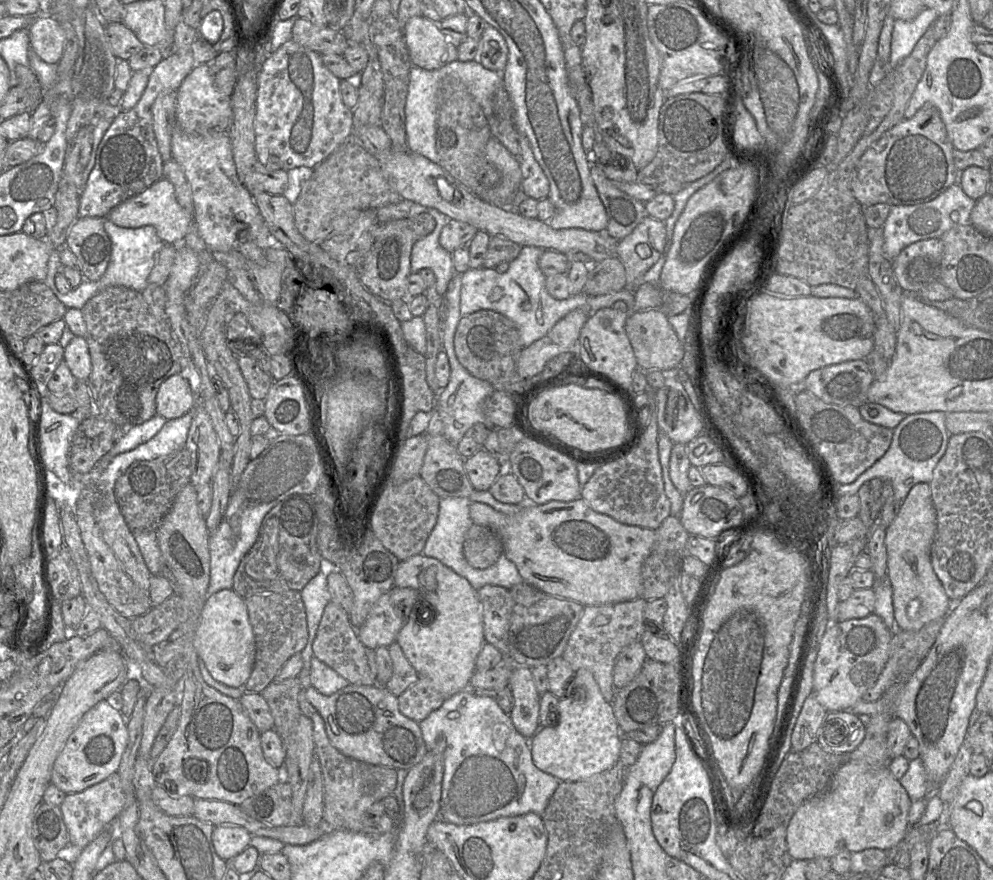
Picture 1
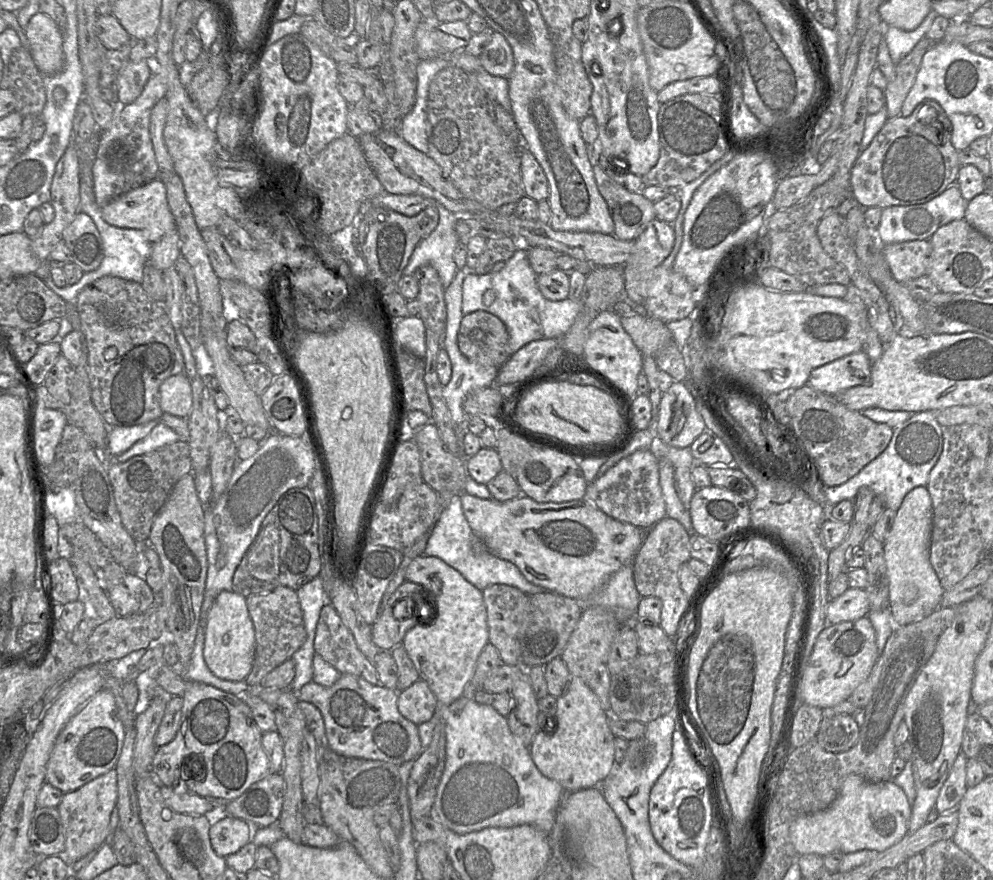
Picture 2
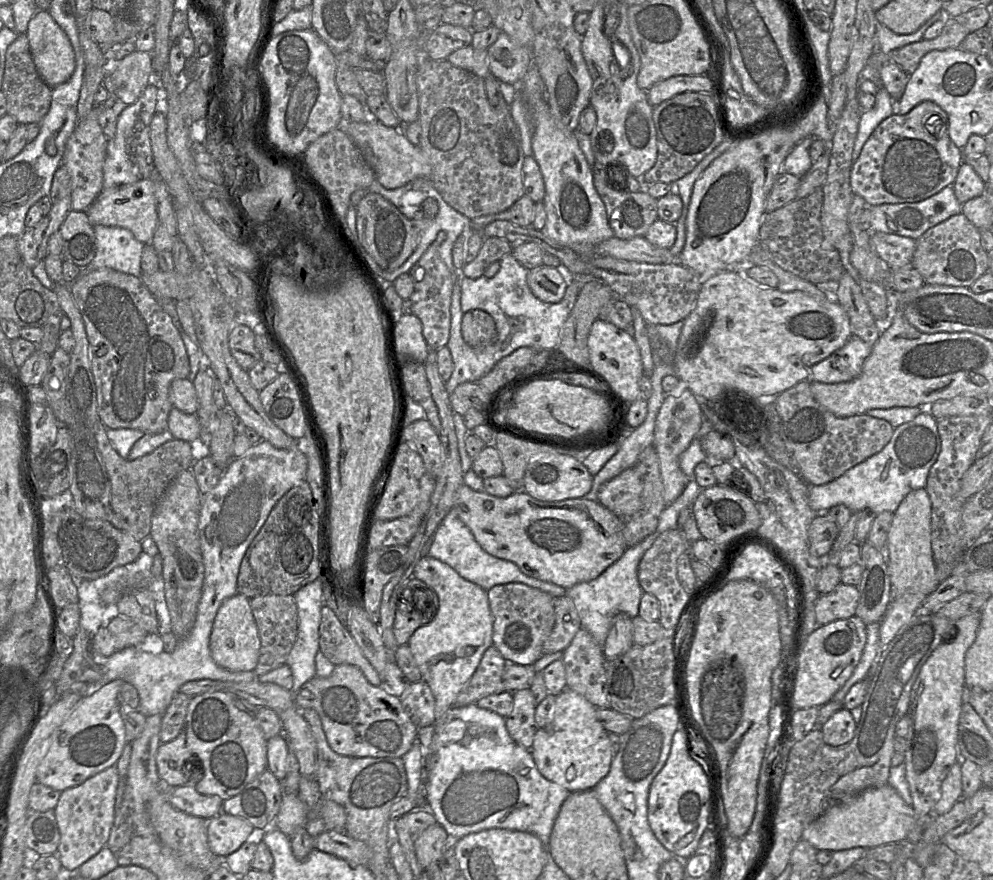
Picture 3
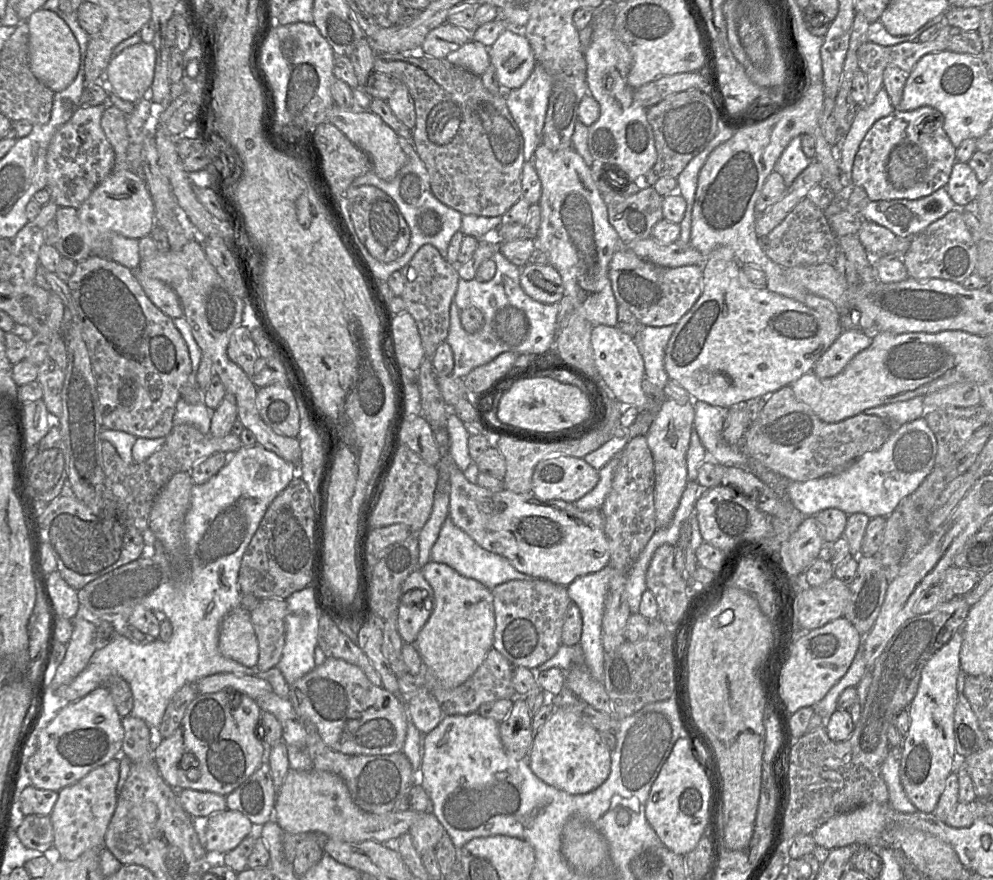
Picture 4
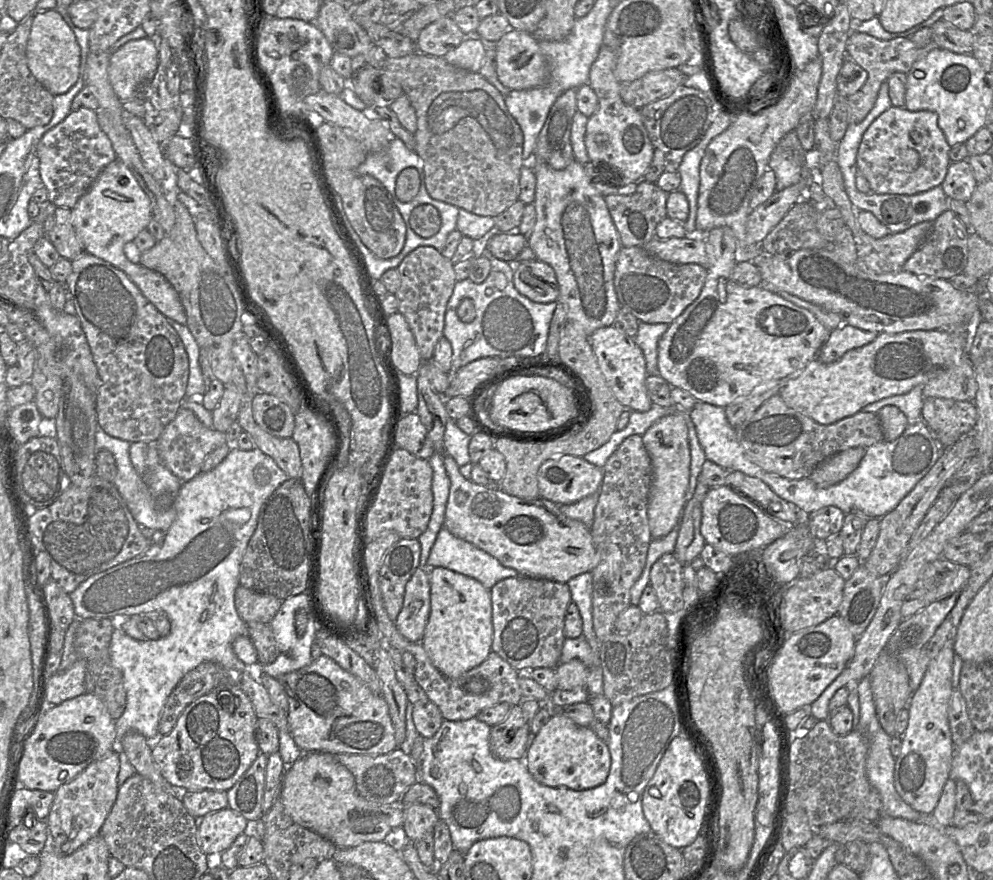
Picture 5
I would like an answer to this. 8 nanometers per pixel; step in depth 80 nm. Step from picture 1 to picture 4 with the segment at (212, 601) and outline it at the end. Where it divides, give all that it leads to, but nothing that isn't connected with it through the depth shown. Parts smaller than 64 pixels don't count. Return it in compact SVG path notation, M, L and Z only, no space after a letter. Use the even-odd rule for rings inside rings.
M239 606L223 619L218 646L223 656L248 668L256 667L259 647L249 611Z

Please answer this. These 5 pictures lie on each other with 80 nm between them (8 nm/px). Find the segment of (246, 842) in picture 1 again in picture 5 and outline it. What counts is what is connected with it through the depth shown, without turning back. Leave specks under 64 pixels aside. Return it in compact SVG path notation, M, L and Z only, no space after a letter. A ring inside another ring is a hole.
M229 807L196 819L198 842L205 854L227 850L248 824L242 814Z

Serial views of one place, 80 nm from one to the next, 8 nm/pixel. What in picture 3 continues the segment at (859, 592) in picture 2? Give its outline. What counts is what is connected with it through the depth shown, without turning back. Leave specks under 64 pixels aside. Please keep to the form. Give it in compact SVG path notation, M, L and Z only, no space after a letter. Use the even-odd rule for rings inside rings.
M843 583L838 584L832 592L820 595L815 603L818 625L851 618L855 615L858 600L857 588Z

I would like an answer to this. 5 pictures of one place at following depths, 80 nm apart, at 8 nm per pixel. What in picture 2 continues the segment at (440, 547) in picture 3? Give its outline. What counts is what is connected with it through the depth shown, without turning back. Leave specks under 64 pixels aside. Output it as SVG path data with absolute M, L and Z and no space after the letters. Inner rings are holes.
M461 495L452 497L447 507L441 512L438 521L430 531L424 554L442 559L480 591L494 584L515 587L528 596L545 591L543 588L527 581L516 565L493 555L487 549L484 542L474 534L464 516Z

